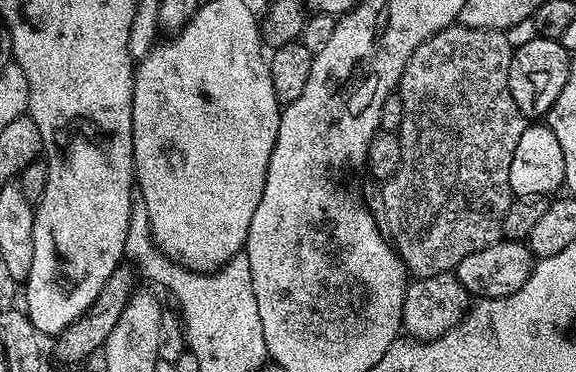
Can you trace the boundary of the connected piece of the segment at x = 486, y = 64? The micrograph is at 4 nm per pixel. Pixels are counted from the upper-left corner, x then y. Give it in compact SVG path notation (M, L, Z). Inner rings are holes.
M455 22L449 28L432 34L432 38L428 38L420 46L416 46L412 58L408 58L408 66L404 66L404 74L396 89L396 95L404 102L404 118L397 131L402 161L400 170L396 170L396 174L381 185L383 216L381 219L394 245L394 251L406 263L407 273L411 277L423 280L436 274L453 273L458 264L464 262L464 258L468 258L468 254L476 254L476 250L484 250L484 246L492 246L497 240L503 239L504 214L512 203L508 166L512 166L512 154L516 154L516 142L520 142L520 134L524 134L528 126L527 117L523 116L516 102L512 102L512 90L508 90L508 70L512 66L513 57L514 49L508 44L505 31L465 28L464 25Z

